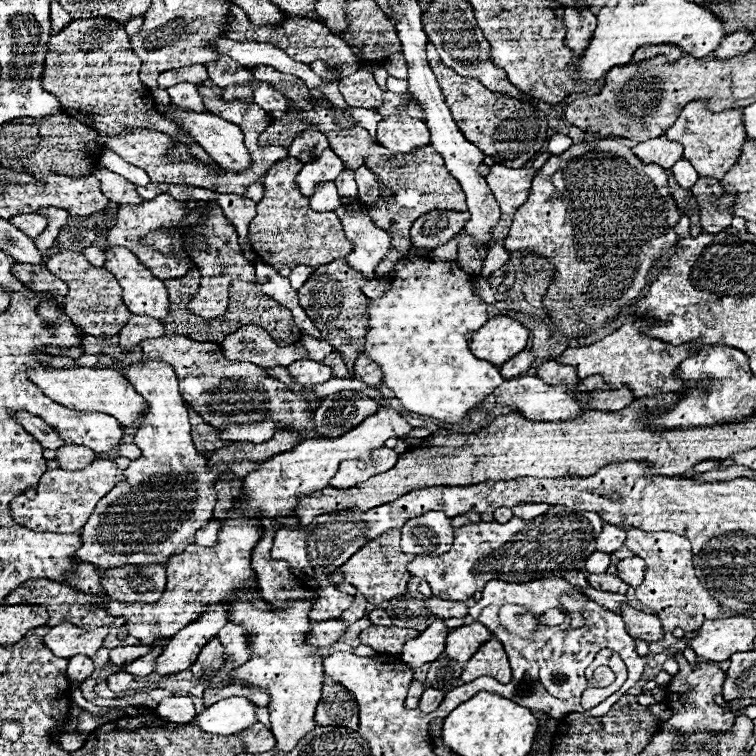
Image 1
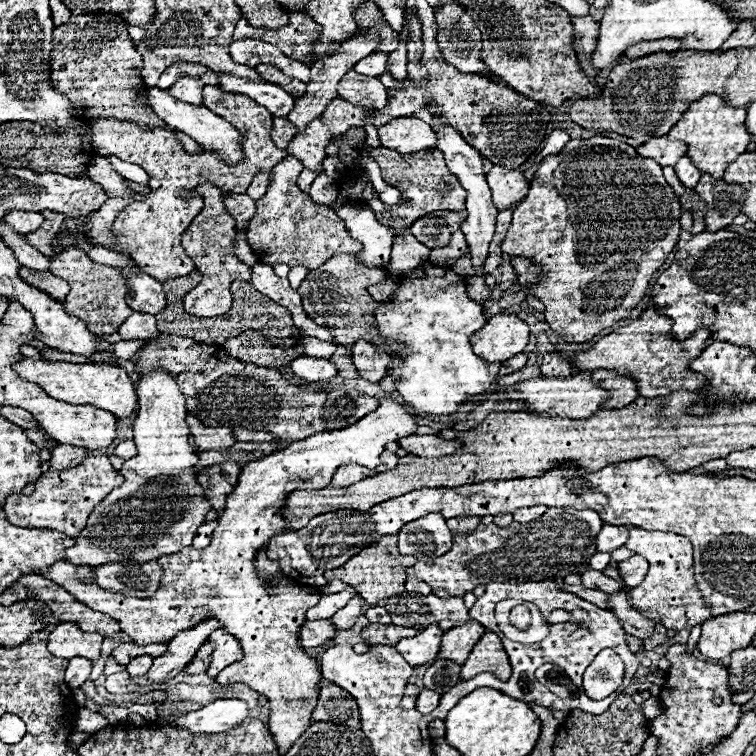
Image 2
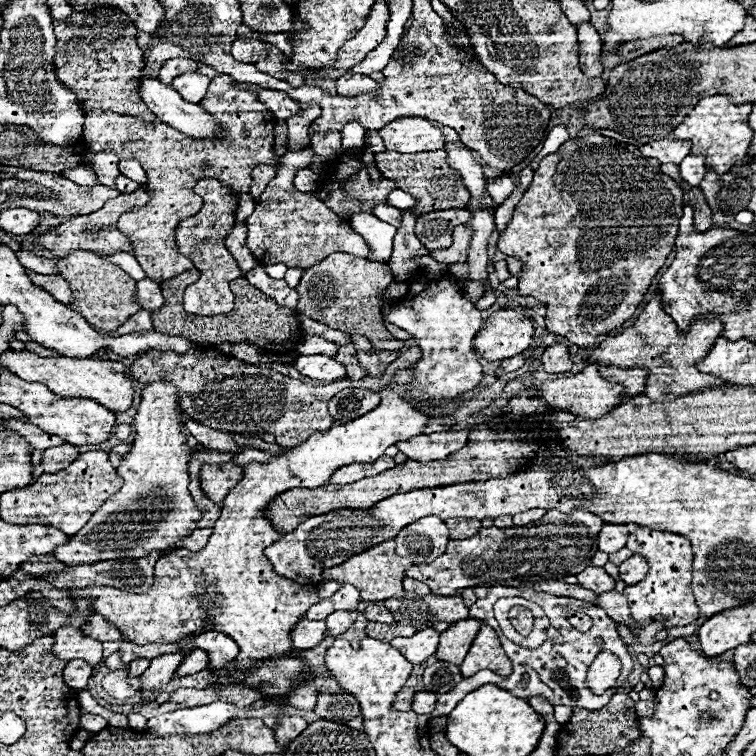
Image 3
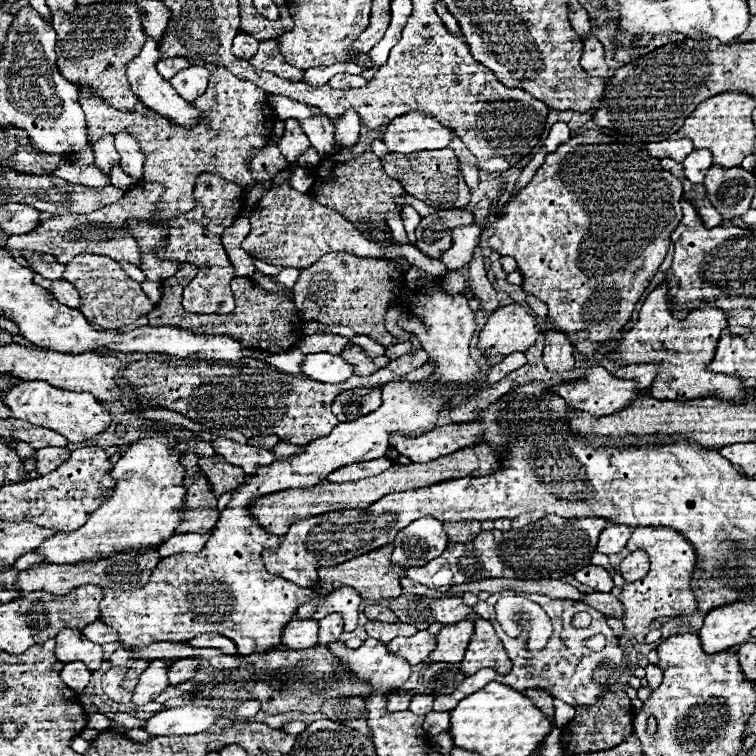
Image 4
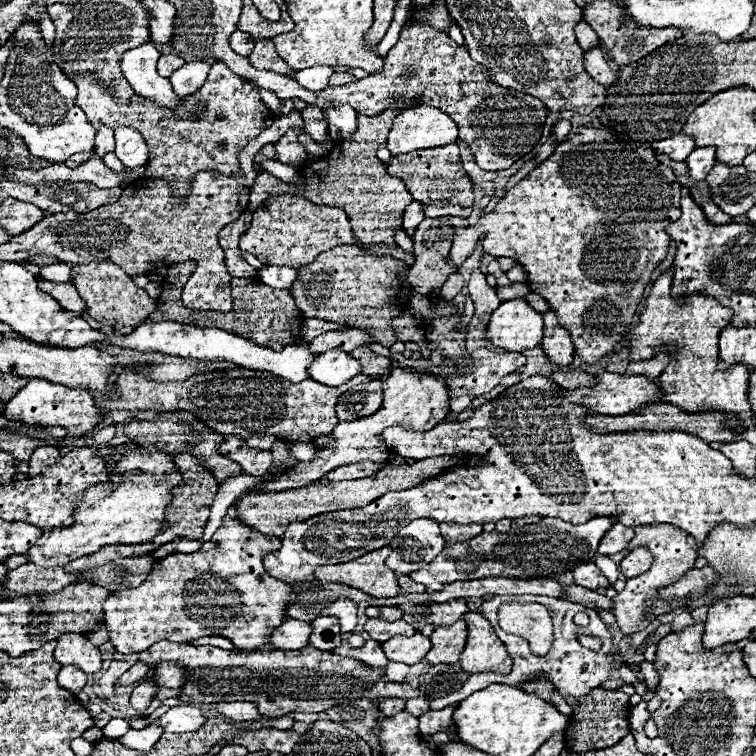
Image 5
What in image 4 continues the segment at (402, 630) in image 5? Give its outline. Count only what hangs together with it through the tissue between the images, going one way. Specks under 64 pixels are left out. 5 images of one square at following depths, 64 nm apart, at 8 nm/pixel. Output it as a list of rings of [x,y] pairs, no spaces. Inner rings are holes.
[[[370,620],[364,628],[366,628],[368,636],[378,638],[380,642],[390,642],[390,638],[396,638],[398,634],[416,634],[416,632],[418,632],[412,624],[404,624],[404,622],[386,624],[386,622],[376,622],[376,620]]]

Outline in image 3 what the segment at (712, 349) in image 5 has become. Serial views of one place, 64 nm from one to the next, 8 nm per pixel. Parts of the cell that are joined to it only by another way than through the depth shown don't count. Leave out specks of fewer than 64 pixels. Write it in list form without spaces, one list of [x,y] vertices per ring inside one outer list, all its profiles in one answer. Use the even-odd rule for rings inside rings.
[[[656,294],[644,308],[644,312],[636,318],[636,322],[622,330],[616,336],[606,338],[594,348],[586,364],[600,366],[618,366],[618,368],[646,368],[646,388],[644,394],[648,398],[676,398],[678,394],[690,394],[694,390],[702,390],[706,386],[728,386],[726,382],[714,378],[712,374],[702,374],[696,370],[698,358],[706,356],[706,350],[714,346],[716,338],[722,332],[722,324],[716,322],[694,322],[686,334],[682,334],[676,322],[662,310],[660,294]]]

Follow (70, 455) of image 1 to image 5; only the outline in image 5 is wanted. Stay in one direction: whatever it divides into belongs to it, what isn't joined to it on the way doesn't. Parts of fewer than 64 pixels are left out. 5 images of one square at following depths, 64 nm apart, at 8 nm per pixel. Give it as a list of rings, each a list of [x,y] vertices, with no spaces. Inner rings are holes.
[[[56,446],[36,448],[30,458],[30,472],[28,474],[42,474],[48,466],[52,466],[52,462],[58,462],[58,458],[62,458],[62,454]]]

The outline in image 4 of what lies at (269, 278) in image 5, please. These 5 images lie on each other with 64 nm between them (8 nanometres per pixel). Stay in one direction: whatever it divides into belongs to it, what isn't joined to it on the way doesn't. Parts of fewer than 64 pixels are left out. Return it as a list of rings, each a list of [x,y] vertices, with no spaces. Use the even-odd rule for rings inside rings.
[[[284,268],[278,276],[270,276],[270,278],[276,280],[276,282],[280,282],[286,288],[292,288],[296,284],[298,276],[300,276],[300,270],[296,270],[296,268]]]

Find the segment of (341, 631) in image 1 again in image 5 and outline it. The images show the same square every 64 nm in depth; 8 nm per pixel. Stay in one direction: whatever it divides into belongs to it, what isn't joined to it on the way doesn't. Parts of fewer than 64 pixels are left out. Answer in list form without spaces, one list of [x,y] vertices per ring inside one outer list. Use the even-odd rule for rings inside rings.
[[[284,620],[270,636],[270,646],[280,650],[300,650],[310,644],[310,634],[314,632],[310,622],[304,620]]]

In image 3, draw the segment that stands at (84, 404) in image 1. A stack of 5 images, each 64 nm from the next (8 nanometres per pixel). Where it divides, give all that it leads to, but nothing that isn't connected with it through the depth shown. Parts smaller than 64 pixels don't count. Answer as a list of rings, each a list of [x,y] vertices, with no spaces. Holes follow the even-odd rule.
[[[6,352],[2,364],[26,382],[42,382],[62,398],[90,398],[112,412],[126,412],[132,406],[134,384],[126,374],[122,362],[94,360],[94,358],[42,358],[34,352]]]

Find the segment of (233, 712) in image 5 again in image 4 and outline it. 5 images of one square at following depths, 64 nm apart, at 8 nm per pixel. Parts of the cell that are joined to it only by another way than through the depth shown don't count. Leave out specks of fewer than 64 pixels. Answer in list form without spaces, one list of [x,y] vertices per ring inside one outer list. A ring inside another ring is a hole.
[[[246,700],[240,708],[236,708],[232,712],[236,712],[238,718],[252,718],[258,710],[260,710],[260,702],[258,700]]]

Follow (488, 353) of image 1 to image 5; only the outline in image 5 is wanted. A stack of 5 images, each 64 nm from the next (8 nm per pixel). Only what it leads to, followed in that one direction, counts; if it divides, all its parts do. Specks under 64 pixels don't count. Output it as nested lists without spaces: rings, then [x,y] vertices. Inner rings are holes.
[[[520,298],[500,304],[484,330],[484,340],[506,352],[522,352],[536,348],[542,340],[542,316]]]

